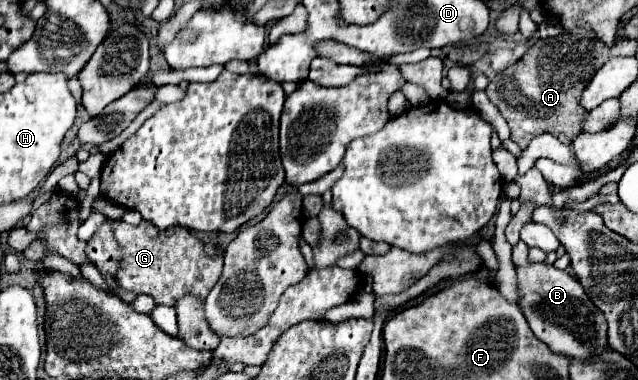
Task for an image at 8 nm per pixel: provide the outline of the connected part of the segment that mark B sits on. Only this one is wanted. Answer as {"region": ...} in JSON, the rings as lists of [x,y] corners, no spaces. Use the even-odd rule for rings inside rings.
{"region":[[[520,240],[512,246],[512,260],[518,272],[518,288],[520,288],[520,310],[526,316],[534,336],[542,340],[554,354],[562,354],[570,360],[580,362],[596,362],[608,350],[606,338],[606,318],[592,304],[586,292],[576,284],[576,278],[568,272],[556,270],[554,266],[546,266],[542,262],[528,262],[528,246]]]}

